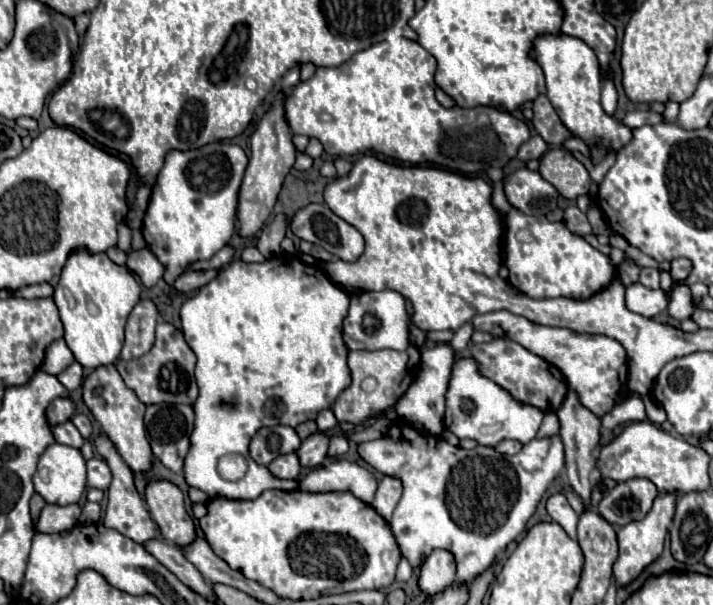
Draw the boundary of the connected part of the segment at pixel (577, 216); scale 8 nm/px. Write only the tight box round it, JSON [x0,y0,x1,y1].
[564,205,592,237]

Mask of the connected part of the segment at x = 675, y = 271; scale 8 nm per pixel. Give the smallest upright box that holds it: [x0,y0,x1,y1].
[670,259,692,281]

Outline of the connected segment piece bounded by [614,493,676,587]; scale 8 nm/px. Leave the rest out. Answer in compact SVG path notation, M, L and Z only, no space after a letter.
M668 493L664 497L658 497L654 501L652 511L646 515L644 521L632 521L624 525L618 531L618 545L620 545L620 557L614 563L614 579L618 587L626 587L630 581L634 581L652 561L656 561L664 549L664 539L668 533L668 525L674 515L674 503L676 503L676 493Z

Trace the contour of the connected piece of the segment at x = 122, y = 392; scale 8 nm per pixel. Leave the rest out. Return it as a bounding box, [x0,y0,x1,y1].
[82,365,154,475]

